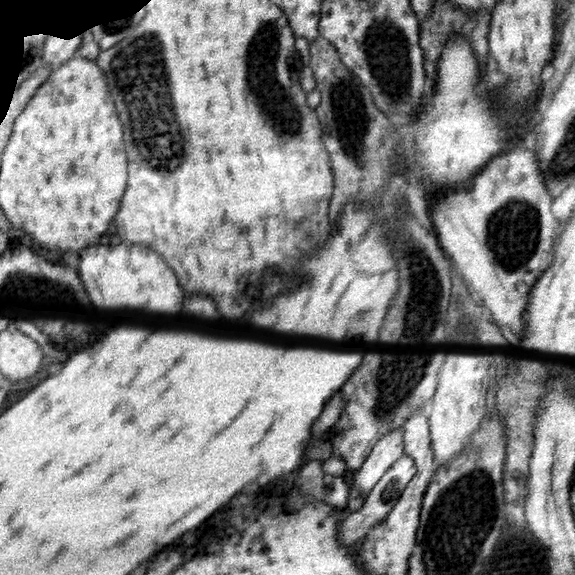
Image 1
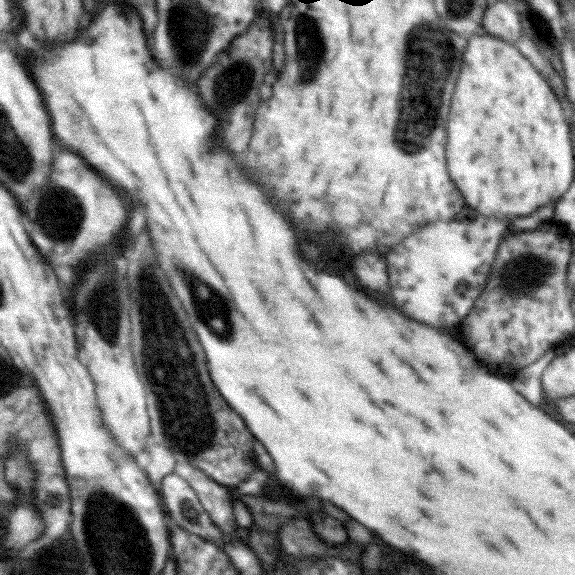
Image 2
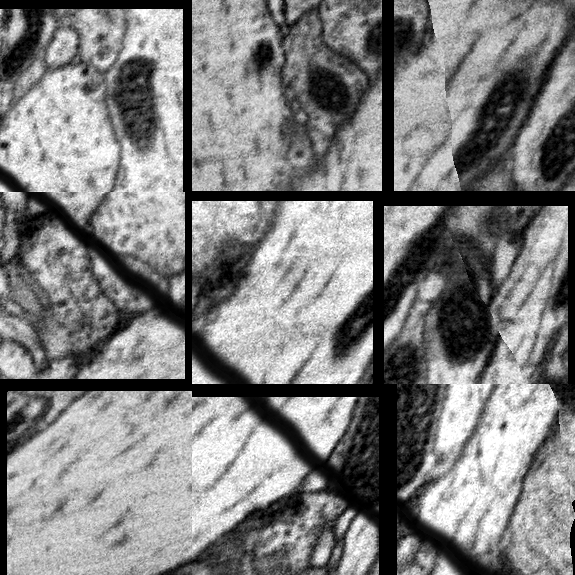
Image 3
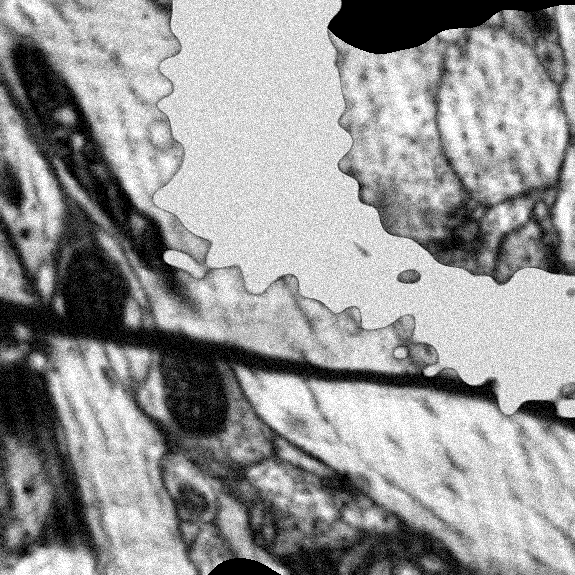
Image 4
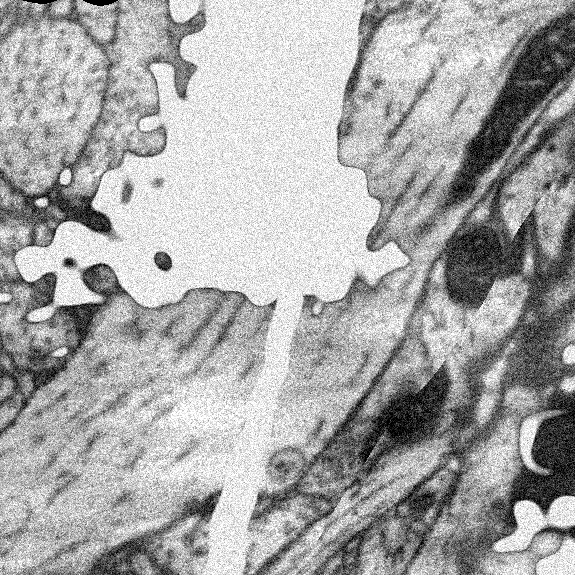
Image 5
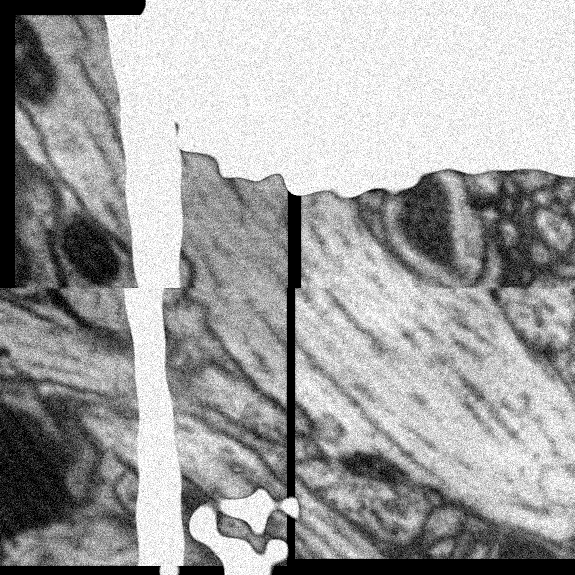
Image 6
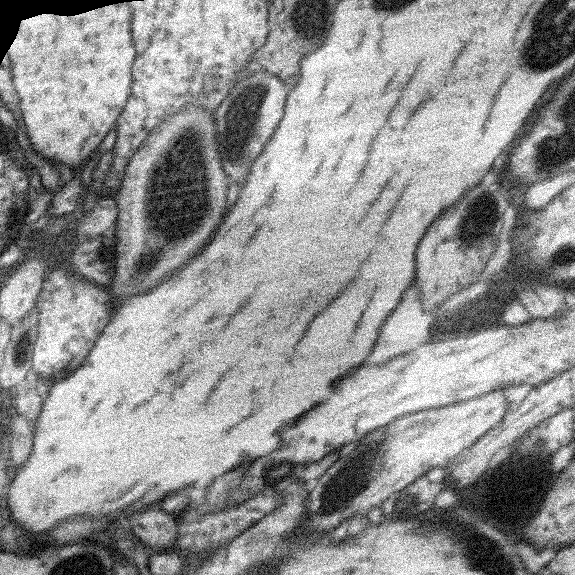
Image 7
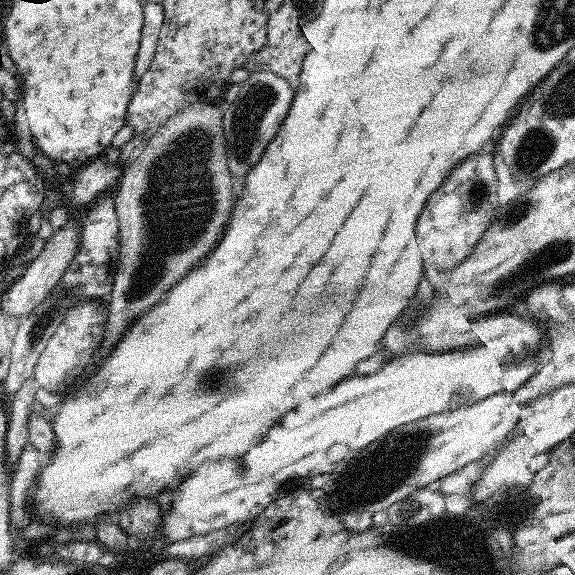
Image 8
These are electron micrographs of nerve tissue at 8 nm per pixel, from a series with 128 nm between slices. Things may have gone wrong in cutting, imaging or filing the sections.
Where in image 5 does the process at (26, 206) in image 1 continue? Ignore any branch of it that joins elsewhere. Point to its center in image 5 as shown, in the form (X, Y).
(44, 90)

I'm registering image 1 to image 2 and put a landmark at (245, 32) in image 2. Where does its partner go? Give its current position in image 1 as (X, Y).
(328, 36)

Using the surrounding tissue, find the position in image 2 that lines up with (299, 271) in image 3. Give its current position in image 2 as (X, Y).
(258, 233)

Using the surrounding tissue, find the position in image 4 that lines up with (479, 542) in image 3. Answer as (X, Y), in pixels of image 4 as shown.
(97, 489)

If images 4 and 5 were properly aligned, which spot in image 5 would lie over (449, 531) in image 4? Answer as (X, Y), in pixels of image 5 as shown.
(97, 558)

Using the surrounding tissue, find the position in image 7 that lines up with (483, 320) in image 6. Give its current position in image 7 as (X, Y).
(123, 339)

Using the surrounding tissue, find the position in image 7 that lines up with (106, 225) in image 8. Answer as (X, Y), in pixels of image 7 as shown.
(101, 213)

